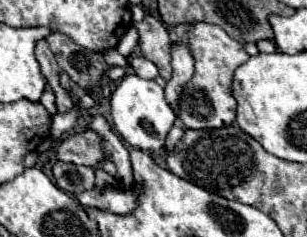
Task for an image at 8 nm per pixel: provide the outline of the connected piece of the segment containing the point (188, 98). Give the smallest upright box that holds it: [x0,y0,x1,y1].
[169,23,249,129]

